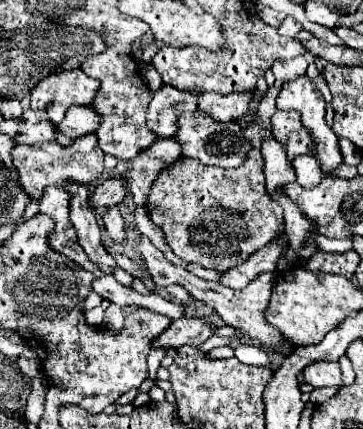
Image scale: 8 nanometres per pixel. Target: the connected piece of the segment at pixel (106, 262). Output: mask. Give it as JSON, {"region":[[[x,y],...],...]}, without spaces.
{"region":[[[69,186],[67,188],[73,196],[71,200],[71,214],[69,220],[77,230],[77,238],[89,260],[97,264],[105,274],[113,274],[117,264],[113,258],[107,254],[107,250],[101,244],[101,230],[95,218],[93,208],[89,206],[89,188],[87,186]]]}

